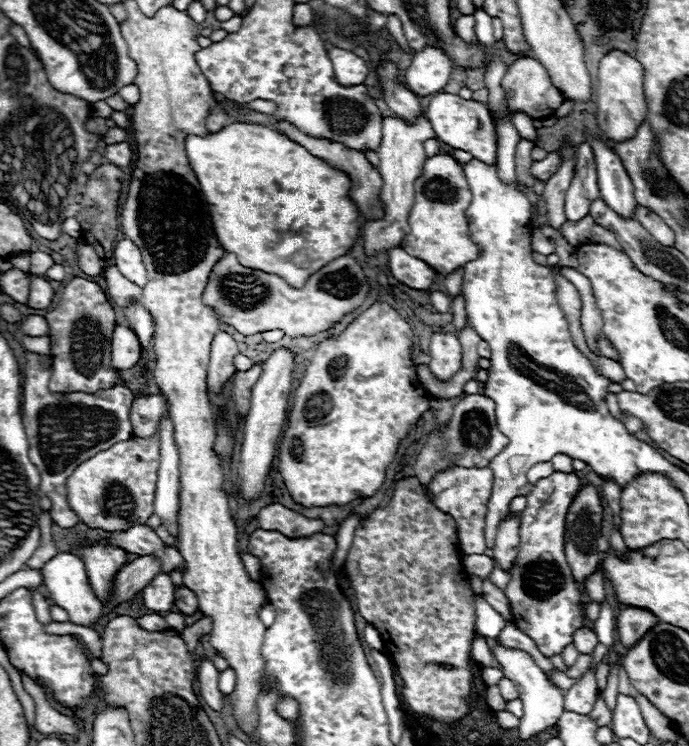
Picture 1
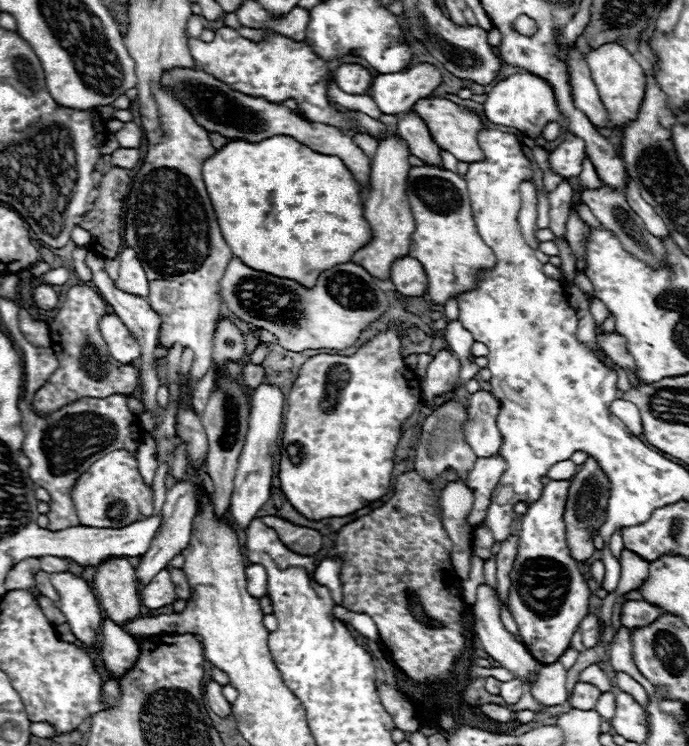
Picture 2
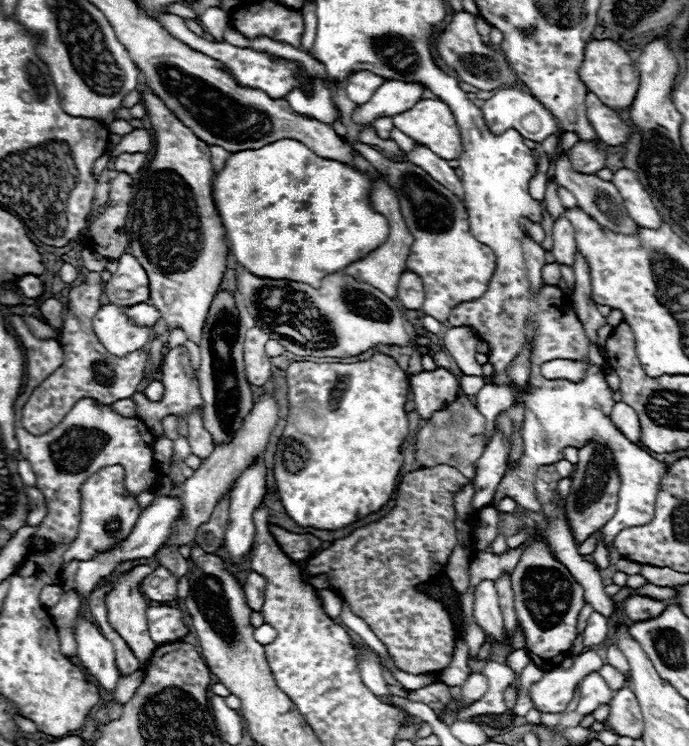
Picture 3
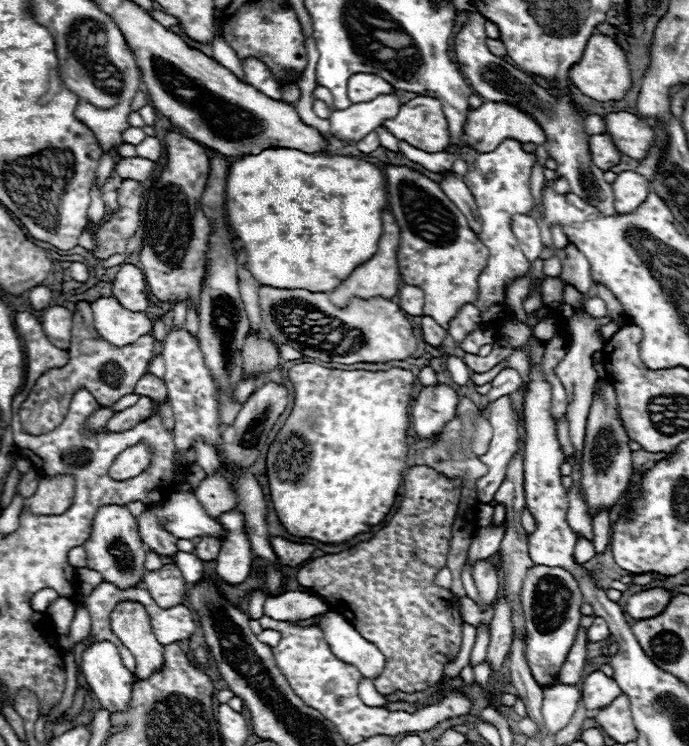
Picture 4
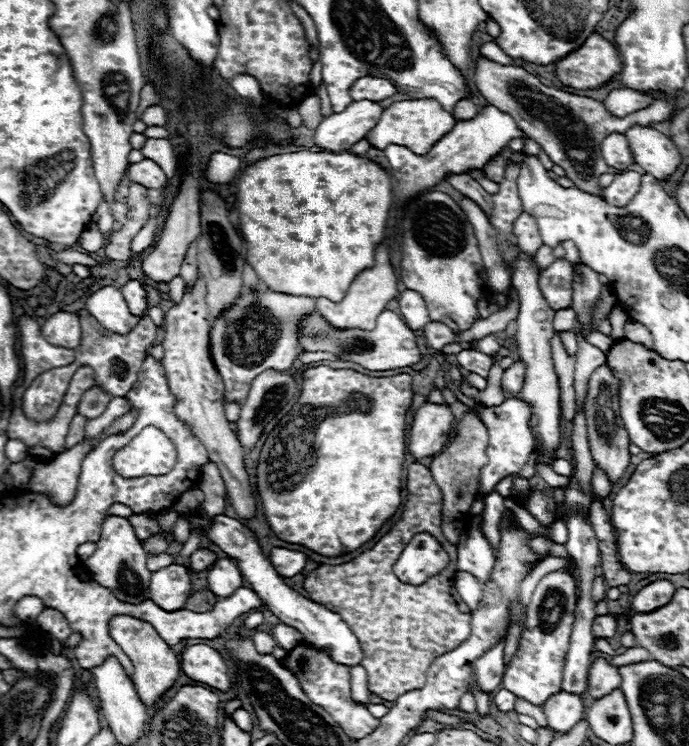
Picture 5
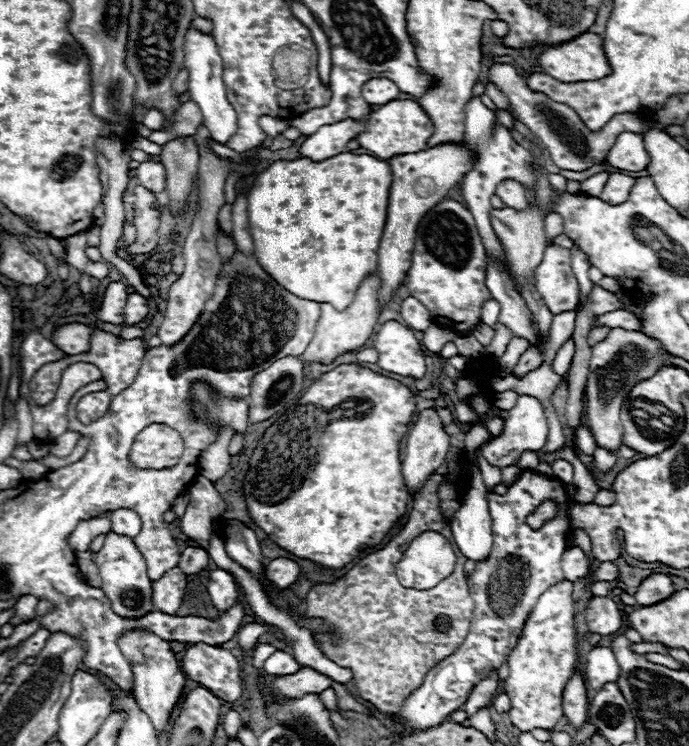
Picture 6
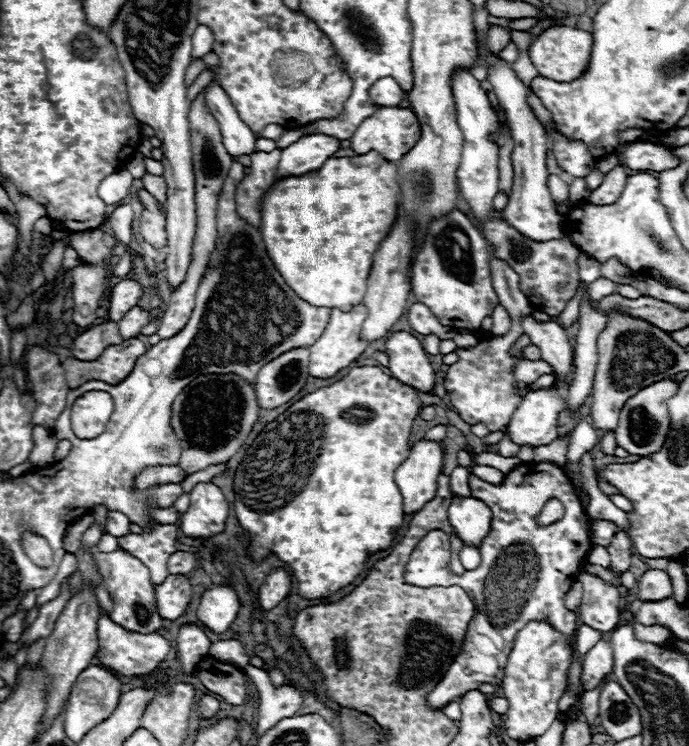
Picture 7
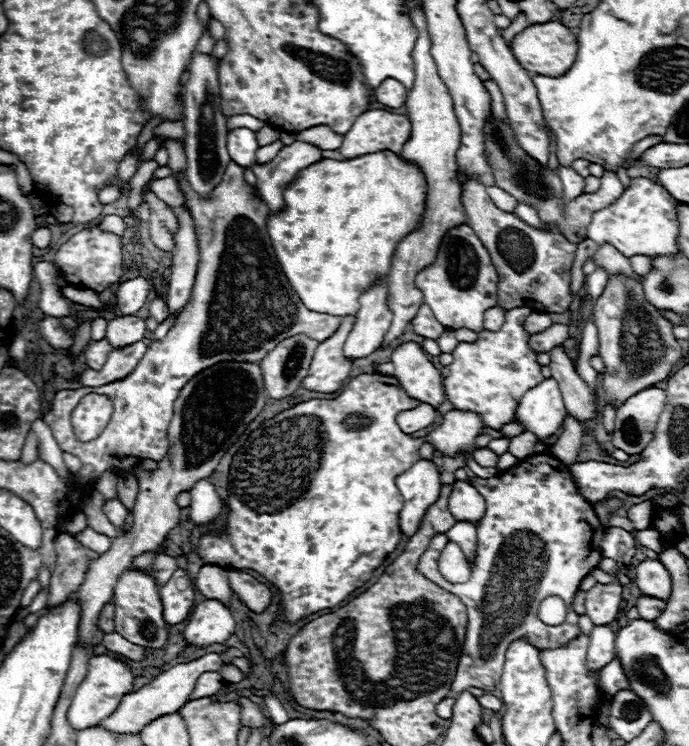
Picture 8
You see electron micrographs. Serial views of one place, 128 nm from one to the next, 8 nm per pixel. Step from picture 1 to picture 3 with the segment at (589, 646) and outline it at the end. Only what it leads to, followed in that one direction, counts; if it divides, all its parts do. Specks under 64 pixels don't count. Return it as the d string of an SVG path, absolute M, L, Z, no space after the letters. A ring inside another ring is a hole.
M592 612L588 618L588 626L584 630L584 646L594 646L606 640L608 634L608 622L600 612Z

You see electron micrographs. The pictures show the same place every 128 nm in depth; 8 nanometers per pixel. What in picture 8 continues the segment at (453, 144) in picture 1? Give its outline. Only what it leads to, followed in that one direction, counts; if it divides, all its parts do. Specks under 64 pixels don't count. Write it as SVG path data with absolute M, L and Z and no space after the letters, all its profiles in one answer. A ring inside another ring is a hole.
M368 110L364 114L360 114L352 126L352 130L348 130L344 134L342 146L340 146L340 154L350 160L352 156L362 156L364 152L378 152L378 150L390 150L400 154L402 146L408 142L412 132L412 122L408 116L400 116L400 114L392 114L386 110Z

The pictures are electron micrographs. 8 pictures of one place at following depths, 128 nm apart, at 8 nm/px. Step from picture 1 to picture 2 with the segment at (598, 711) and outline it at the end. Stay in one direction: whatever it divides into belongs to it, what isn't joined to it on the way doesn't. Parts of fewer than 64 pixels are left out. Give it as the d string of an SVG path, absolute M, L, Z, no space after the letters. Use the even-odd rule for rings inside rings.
M593 664L590 667L586 668L581 673L579 681L594 684L602 693L608 691L616 692L618 689L612 685L607 674L597 664Z

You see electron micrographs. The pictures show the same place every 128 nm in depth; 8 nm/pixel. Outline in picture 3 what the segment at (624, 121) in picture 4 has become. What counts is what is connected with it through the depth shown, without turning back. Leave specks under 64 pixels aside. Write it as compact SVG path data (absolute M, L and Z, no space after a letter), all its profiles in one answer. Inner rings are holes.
M588 90L584 102L586 102L586 116L588 116L590 124L594 126L596 134L602 142L618 146L618 144L624 144L628 140L630 126L626 126L614 110L604 106L594 92Z

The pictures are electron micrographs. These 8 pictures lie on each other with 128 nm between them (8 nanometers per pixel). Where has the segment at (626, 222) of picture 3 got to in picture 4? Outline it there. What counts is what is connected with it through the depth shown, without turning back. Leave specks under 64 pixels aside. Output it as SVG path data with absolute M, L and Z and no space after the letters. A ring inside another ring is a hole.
M474 12L468 14L468 20L462 24L460 32L454 38L454 56L460 64L460 72L464 74L464 78L472 86L472 90L476 94L480 94L484 100L492 100L492 102L504 100L504 102L516 104L518 108L524 108L524 112L528 112L530 116L536 116L536 120L540 120L540 124L544 124L544 132L548 132L546 150L558 162L556 174L566 178L570 184L570 190L576 196L580 196L582 200L596 206L604 216L616 216L618 210L614 208L612 186L604 180L604 172L600 168L596 168L590 160L590 152L588 152L590 136L584 134L586 112L584 114L574 112L568 102L564 102L562 98L556 98L546 88L538 86L532 76L528 76L526 72L522 72L516 66L512 66L510 62L506 62L506 58L494 56L486 48L484 22L486 22L484 16L474 14Z

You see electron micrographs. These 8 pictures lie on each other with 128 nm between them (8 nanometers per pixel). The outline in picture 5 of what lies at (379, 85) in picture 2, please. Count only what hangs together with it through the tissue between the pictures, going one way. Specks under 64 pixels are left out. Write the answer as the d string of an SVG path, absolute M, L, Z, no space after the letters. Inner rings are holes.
M372 100L352 102L344 112L330 114L320 122L314 142L330 152L350 150L356 142L366 138L366 134L376 126L376 120L380 120L382 112L384 108Z

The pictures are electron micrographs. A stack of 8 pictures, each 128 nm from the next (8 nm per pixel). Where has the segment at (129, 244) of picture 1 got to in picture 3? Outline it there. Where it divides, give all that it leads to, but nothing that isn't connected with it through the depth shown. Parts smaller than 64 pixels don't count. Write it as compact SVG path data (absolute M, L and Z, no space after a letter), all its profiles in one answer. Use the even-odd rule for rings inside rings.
M122 254L118 258L118 270L112 274L110 282L104 286L104 292L112 304L132 306L148 302L148 276L146 270L132 254Z

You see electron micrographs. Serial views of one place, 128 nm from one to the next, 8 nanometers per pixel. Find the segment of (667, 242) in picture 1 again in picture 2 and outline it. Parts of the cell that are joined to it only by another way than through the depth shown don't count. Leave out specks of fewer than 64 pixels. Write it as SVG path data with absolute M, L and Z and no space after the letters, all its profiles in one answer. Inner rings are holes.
M628 178L628 186L626 186L626 198L628 198L630 208L642 218L646 230L648 230L652 236L656 236L656 238L668 238L668 236L670 236L670 230L668 230L668 226L664 224L664 220L656 214L656 210L654 210L648 202L642 200L640 190L636 188L636 184L632 184L630 178Z

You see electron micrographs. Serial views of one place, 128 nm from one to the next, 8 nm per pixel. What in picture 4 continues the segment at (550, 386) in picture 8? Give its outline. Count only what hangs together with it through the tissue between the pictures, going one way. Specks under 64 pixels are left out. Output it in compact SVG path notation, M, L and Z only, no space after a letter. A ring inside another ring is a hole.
M508 396L496 400L494 404L484 406L484 414L494 430L494 436L488 444L488 452L482 456L482 462L488 466L488 472L480 480L476 480L476 488L478 488L476 494L478 494L478 502L488 504L494 500L494 494L504 480L506 466L518 448L516 446L518 422Z

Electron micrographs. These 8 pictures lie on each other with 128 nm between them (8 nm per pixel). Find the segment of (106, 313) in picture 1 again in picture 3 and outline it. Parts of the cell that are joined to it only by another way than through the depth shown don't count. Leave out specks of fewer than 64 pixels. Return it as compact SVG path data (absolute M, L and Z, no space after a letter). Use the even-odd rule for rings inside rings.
M86 282L82 286L72 288L68 294L68 304L64 308L64 324L58 336L58 342L64 352L64 362L32 392L30 400L22 408L22 426L36 436L54 428L78 400L94 398L102 404L114 404L116 400L130 398L144 378L144 372L148 368L148 354L144 350L132 352L132 356L124 358L112 356L100 344L92 330L90 316L94 316L94 312L98 312L100 308L98 300L102 294L102 286L104 284Z

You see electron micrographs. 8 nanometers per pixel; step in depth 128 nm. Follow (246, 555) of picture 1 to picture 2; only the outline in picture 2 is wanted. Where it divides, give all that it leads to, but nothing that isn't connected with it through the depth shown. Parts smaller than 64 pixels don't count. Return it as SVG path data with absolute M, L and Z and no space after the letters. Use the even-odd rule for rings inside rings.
M250 564L246 566L246 582L248 582L248 592L256 598L266 596L266 570L260 564Z

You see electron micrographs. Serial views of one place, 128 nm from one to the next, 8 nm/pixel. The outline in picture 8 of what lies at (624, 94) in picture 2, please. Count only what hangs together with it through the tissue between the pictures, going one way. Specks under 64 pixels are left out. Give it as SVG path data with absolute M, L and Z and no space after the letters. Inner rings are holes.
M546 22L546 24L532 24L522 34L518 34L512 42L512 52L516 60L534 74L542 76L562 76L570 70L578 54L578 40L576 34L560 22Z

